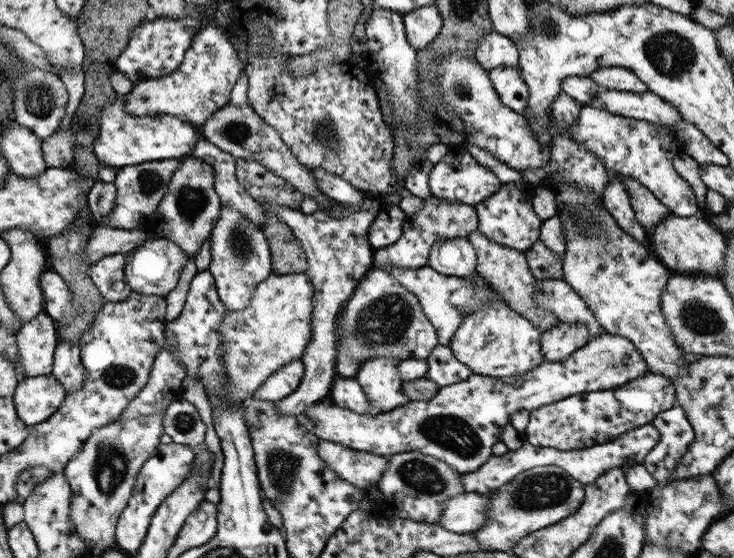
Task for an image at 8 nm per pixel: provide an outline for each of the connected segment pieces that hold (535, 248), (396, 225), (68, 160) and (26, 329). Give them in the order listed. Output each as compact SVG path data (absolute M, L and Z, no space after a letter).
M540 239L523 253L536 280L564 278L563 255L554 254Z
M397 205L379 210L368 232L370 246L377 250L394 244L402 237L407 214Z
M59 128L49 138L42 141L41 148L49 167L69 168L75 161L74 132L71 128Z
M47 313L38 314L14 335L19 348L18 370L23 378L51 375L54 353L60 342L55 319Z

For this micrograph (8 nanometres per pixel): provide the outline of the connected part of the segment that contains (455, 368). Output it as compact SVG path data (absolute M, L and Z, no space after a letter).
M438 344L432 349L427 361L430 372L426 374L426 378L440 387L462 382L474 374L454 356L449 346L443 344Z

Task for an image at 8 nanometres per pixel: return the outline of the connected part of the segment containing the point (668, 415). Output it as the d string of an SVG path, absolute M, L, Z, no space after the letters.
M677 405L656 414L651 423L660 432L660 438L646 455L643 465L660 486L670 478L695 434L685 410Z

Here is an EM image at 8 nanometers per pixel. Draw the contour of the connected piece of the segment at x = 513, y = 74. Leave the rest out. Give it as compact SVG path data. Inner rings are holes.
M496 67L489 71L489 77L502 104L517 114L524 114L528 107L529 90L521 71L516 67Z

